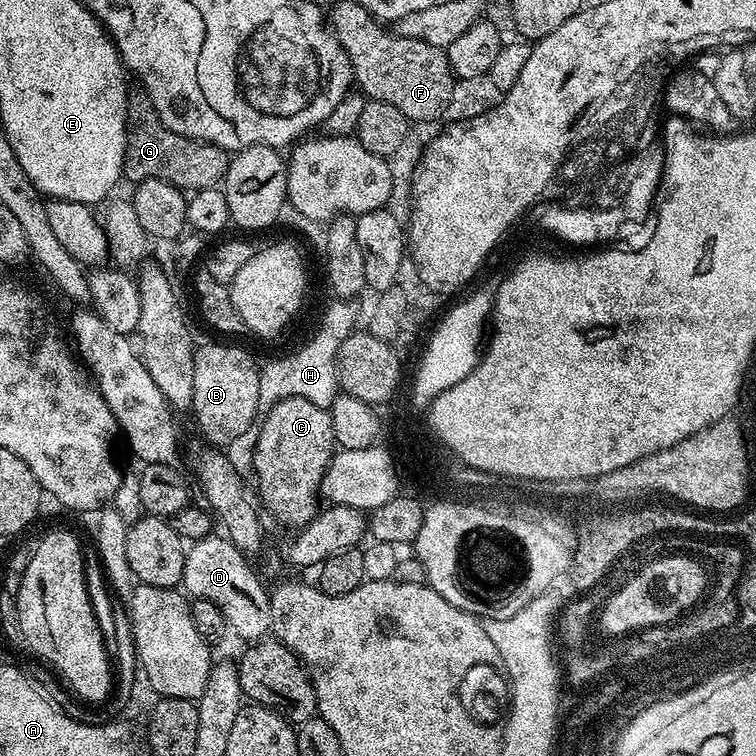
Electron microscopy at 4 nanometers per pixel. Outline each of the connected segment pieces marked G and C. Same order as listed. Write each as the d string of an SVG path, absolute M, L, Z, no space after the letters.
M132 90L128 94L126 110L126 150L124 151L125 181L132 180L133 185L144 180L158 178L170 182L185 193L193 194L203 188L215 188L223 181L228 169L229 153L213 144L203 144L200 140L187 140L174 134L158 118L154 102L143 90Z
M286 398L278 402L259 421L260 433L256 439L256 448L252 452L252 471L254 481L260 487L260 496L264 504L291 530L299 530L316 517L318 511L318 493L327 466L332 460L337 447L334 438L334 426L330 422L327 408L314 406L314 402L306 402L306 398Z

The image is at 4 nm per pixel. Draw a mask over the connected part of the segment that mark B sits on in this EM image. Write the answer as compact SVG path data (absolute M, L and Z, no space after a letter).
M204 344L194 351L194 398L190 409L191 415L196 415L196 424L212 446L226 446L238 438L238 434L246 434L246 430L254 427L260 412L258 402L258 382L260 370L258 360L255 360L244 348L236 344Z

